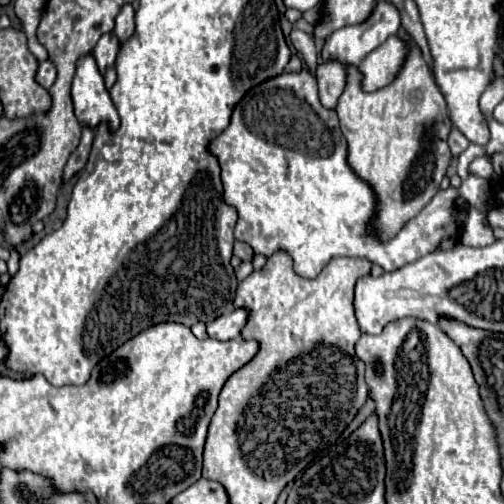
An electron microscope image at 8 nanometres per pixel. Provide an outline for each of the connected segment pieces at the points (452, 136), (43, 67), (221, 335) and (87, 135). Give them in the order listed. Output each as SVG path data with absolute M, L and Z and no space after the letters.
M451 125L451 133L449 133L449 141L447 141L447 143L449 143L453 155L459 155L459 153L465 151L467 145L469 145L469 141L465 139L465 135L463 135L455 125Z
M41 61L35 79L37 79L37 83L39 83L41 87L49 89L49 87L55 83L55 75L57 75L57 71L55 71L53 63L51 63L51 61Z
M235 309L229 315L221 315L215 321L207 325L207 335L217 341L231 341L239 339L239 333L247 321L247 311L245 309Z
M83 127L83 137L81 137L81 143L79 147L71 153L65 169L63 169L63 183L69 181L75 173L79 173L79 169L85 167L87 163L87 157L89 157L89 151L91 151L91 145L93 145L93 135L95 131L91 127Z

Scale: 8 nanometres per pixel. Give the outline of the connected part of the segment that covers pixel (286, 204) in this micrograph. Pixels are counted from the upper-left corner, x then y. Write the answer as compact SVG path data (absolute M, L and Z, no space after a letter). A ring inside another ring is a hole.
M307 69L281 73L267 79L263 89L261 85L249 89L245 99L235 105L229 127L211 139L207 151L219 159L225 203L235 207L239 213L235 239L249 243L255 253L265 257L275 251L287 251L293 257L297 275L307 279L317 277L331 257L365 257L371 263L381 265L385 271L395 271L435 251L443 237L457 239L467 219L467 211L455 205L457 195L461 195L469 205L477 205L483 211L489 209L489 181L469 175L459 189L449 187L447 191L437 191L431 203L415 219L411 219L393 241L379 243L371 237L369 221L375 211L375 195L371 187L351 171L347 163L347 143L339 129L337 113L319 103L317 79Z

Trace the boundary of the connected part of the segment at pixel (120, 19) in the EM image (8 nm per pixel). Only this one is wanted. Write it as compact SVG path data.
M125 5L125 7L119 11L119 15L117 15L117 19L115 19L115 29L113 29L113 33L117 35L117 39L119 39L121 45L127 43L127 41L131 39L131 35L135 33L135 13L133 13L133 7L131 7L131 5Z

